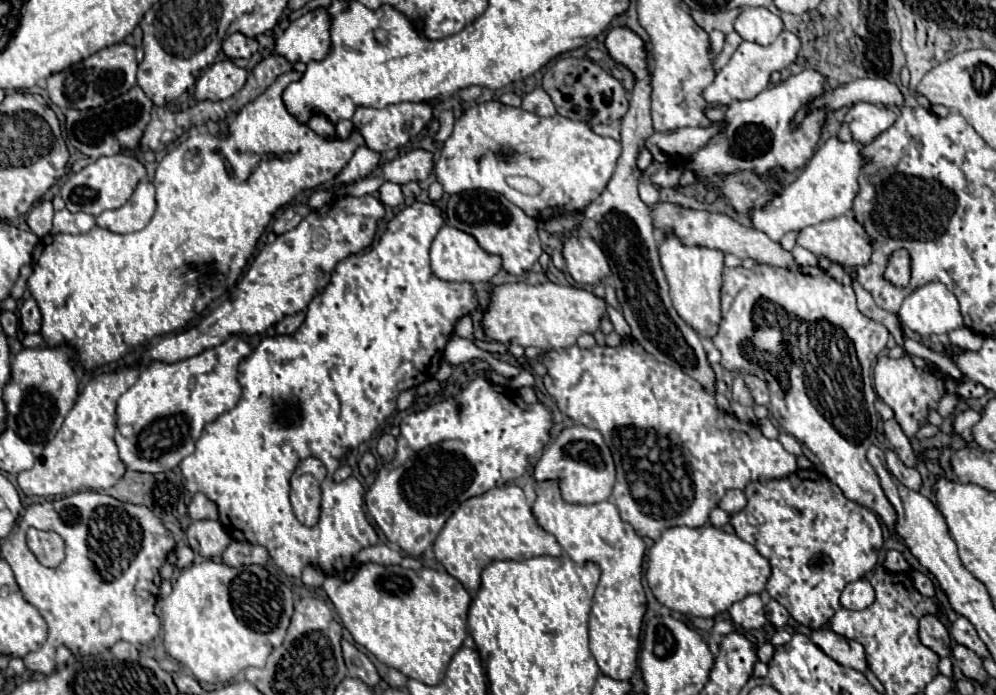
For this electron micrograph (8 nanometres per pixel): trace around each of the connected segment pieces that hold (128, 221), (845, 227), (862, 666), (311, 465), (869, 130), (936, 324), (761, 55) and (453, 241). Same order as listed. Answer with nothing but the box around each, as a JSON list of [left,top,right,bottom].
[[97,182,155,234],[797,214,871,266],[811,628,867,672],[291,458,327,526],[845,104,897,144],[897,282,963,336],[703,30,801,104],[429,224,502,284]]

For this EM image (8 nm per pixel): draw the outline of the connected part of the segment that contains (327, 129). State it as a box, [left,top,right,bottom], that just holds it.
[307,116,335,138]

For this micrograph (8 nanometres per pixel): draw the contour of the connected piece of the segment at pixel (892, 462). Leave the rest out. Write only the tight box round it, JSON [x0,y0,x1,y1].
[885,450,921,490]

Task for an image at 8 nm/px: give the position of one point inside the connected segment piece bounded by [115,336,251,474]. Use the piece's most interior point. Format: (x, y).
(166, 410)

